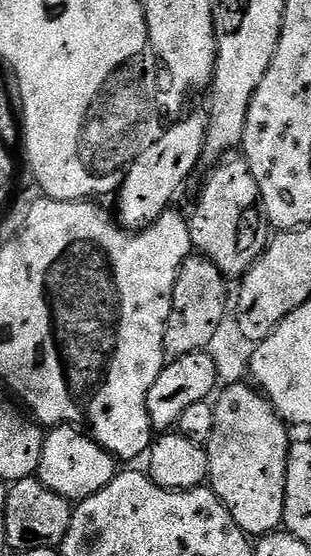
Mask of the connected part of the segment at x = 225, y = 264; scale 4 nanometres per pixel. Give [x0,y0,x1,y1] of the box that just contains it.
[188,158,272,278]

